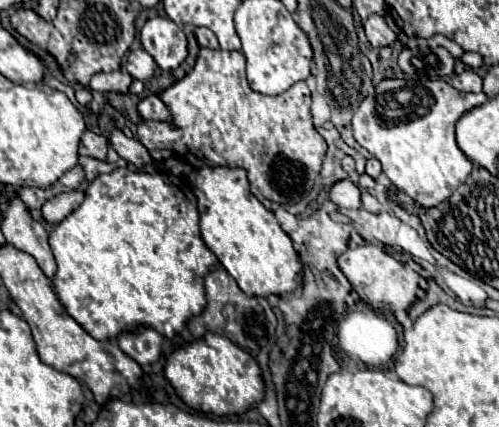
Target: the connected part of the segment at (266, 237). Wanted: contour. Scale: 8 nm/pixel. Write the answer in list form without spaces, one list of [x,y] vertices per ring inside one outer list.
[[[204,166],[192,170],[188,174],[192,192],[198,200],[198,214],[200,214],[200,232],[206,246],[216,254],[220,264],[226,272],[238,282],[242,292],[250,296],[268,296],[268,294],[282,294],[292,292],[296,288],[296,274],[300,270],[298,254],[292,248],[292,240],[280,228],[278,220],[274,218],[272,210],[266,210],[264,204],[250,192],[248,176],[242,168],[228,168],[228,166]]]

